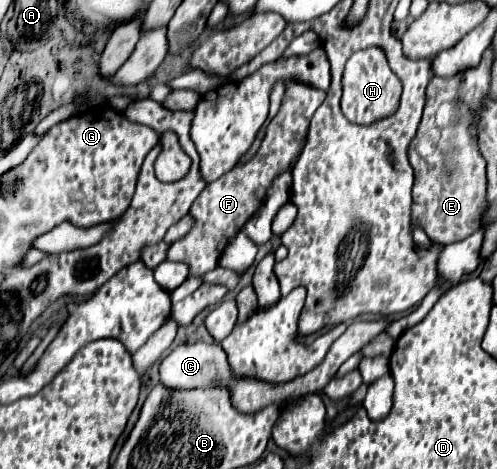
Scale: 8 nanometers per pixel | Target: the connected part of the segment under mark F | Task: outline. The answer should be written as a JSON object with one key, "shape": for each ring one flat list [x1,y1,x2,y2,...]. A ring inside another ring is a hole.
{"shape":[[291,80,289,84,285,84,285,96,283,96,279,114,269,120,259,150,249,162,231,168,231,172,223,174,219,180,203,188,203,192,191,204,191,210,189,210,189,216,193,218,193,226,183,238,179,238,169,246,167,250,169,260,189,264,191,268,189,276,207,274,211,268,217,268,221,252,225,250,229,240,237,236,243,224,251,218,251,212,259,208,259,204,263,202,265,190,271,186,271,180,279,172,283,172,283,168,287,168,291,160,297,160,301,152,299,144,303,144,303,136,307,136,311,116,323,104,323,100,325,100,325,92,319,88,311,88,309,84,303,84,297,80],[197,268,205,268,205,270,199,270,197,274]]}

